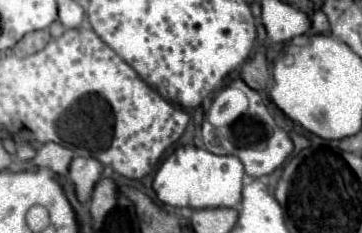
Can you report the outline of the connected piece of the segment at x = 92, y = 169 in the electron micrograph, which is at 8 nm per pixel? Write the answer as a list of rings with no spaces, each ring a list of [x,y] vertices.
[[[74,158],[70,162],[70,172],[68,172],[68,178],[72,180],[74,188],[76,188],[76,198],[84,204],[96,182],[102,178],[102,172],[104,172],[104,166],[100,162],[96,162],[96,158]]]

